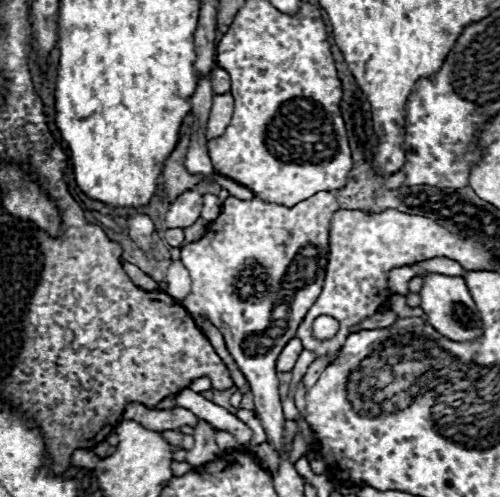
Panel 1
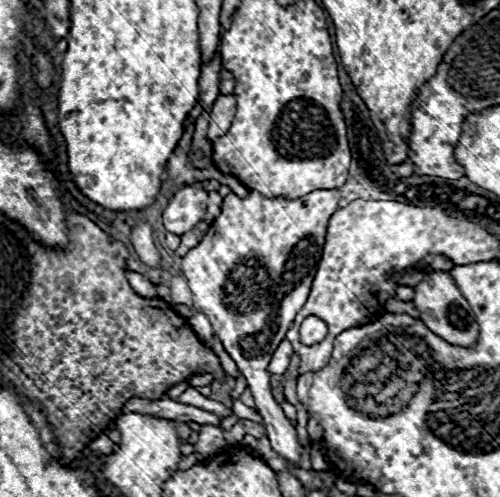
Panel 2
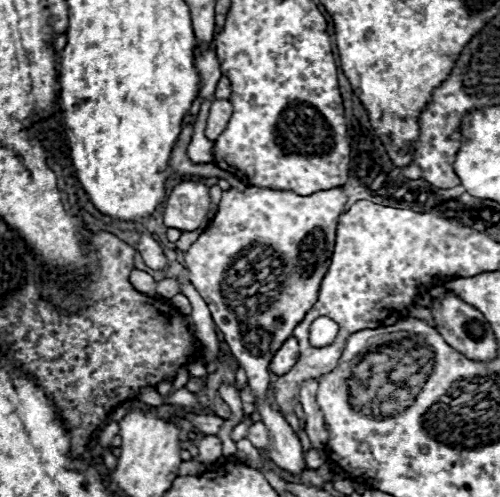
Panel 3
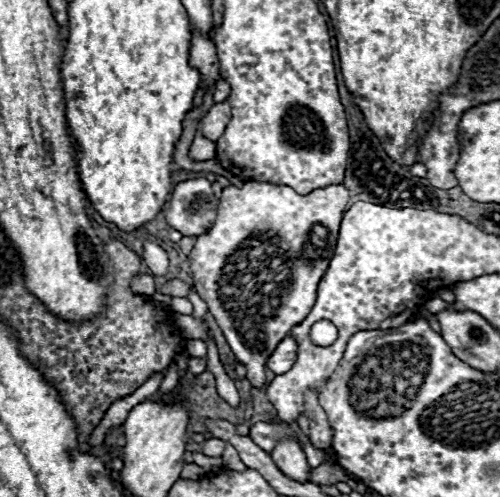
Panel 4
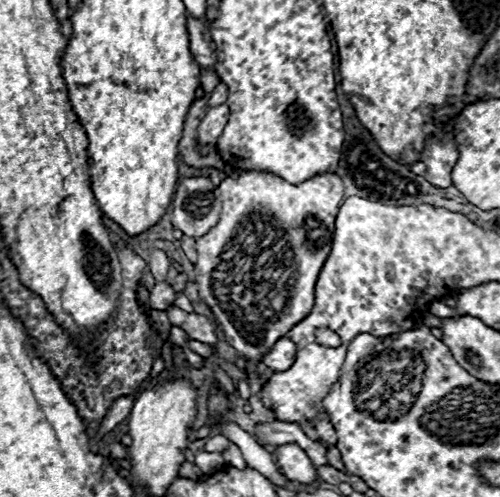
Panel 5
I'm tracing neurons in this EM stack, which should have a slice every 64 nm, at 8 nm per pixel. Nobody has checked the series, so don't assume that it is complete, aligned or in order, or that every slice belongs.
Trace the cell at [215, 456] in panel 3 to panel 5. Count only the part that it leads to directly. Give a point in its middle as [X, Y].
[218, 444]

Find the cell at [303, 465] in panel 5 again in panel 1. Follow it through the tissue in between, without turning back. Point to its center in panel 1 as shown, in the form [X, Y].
[266, 264]

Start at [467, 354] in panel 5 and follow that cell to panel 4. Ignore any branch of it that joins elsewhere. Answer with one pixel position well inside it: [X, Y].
[472, 338]

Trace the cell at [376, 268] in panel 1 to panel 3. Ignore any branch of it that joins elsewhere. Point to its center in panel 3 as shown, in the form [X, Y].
[384, 256]

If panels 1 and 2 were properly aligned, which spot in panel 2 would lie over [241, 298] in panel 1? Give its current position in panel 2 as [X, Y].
[236, 304]

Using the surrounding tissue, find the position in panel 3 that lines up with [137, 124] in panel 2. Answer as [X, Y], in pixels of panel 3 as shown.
[136, 127]

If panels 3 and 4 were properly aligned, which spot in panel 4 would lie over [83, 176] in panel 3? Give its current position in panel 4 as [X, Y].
[83, 176]

